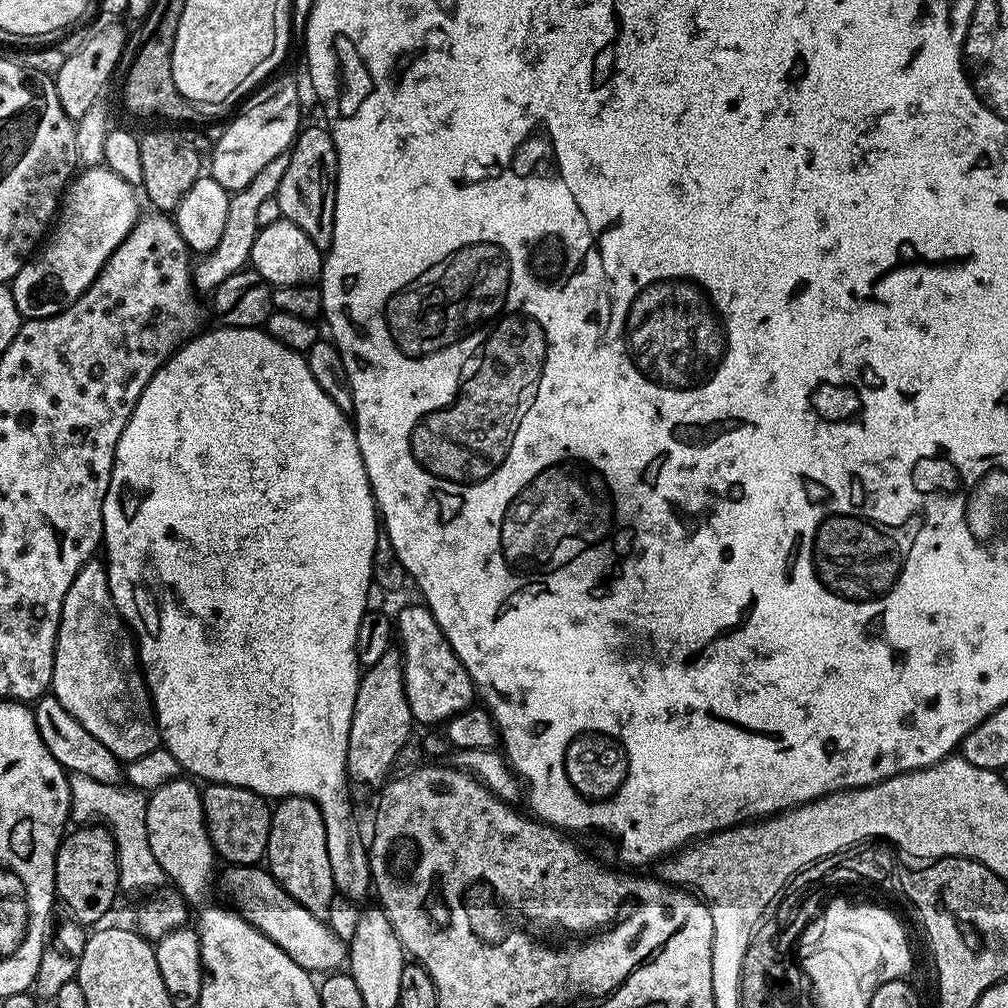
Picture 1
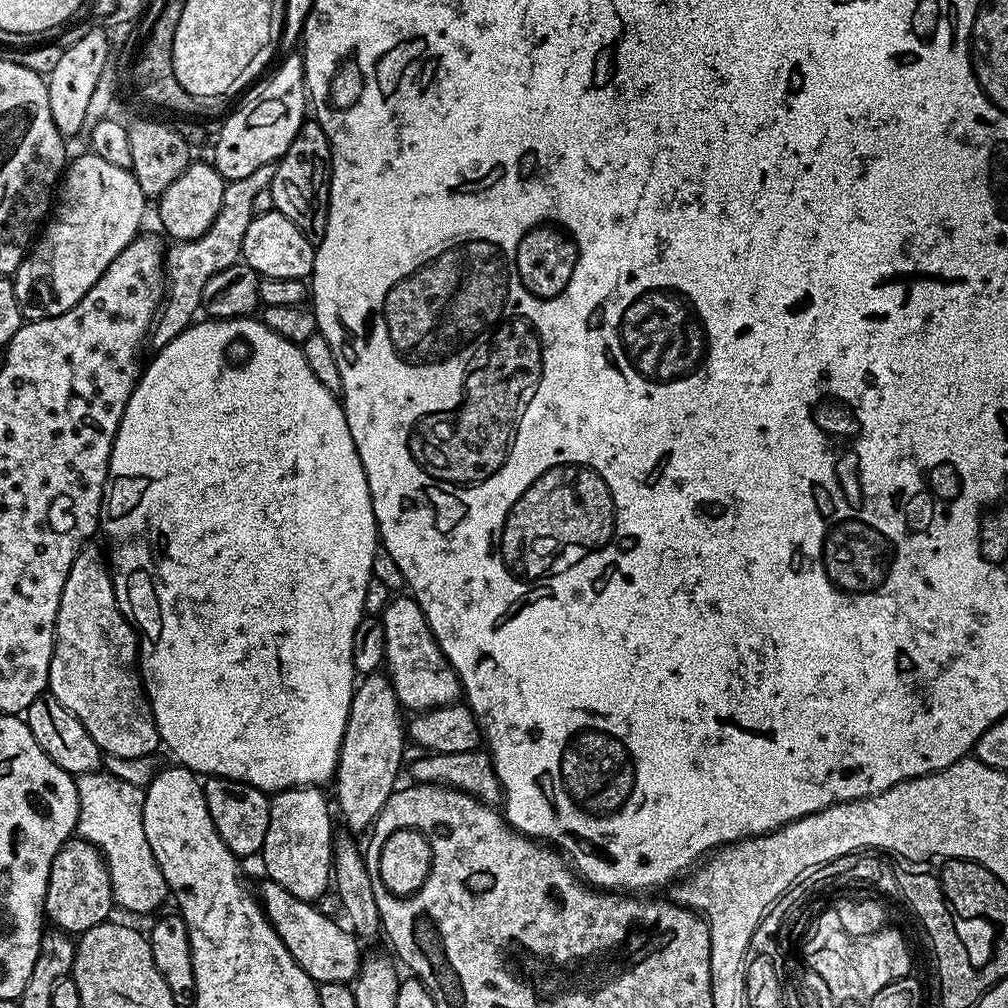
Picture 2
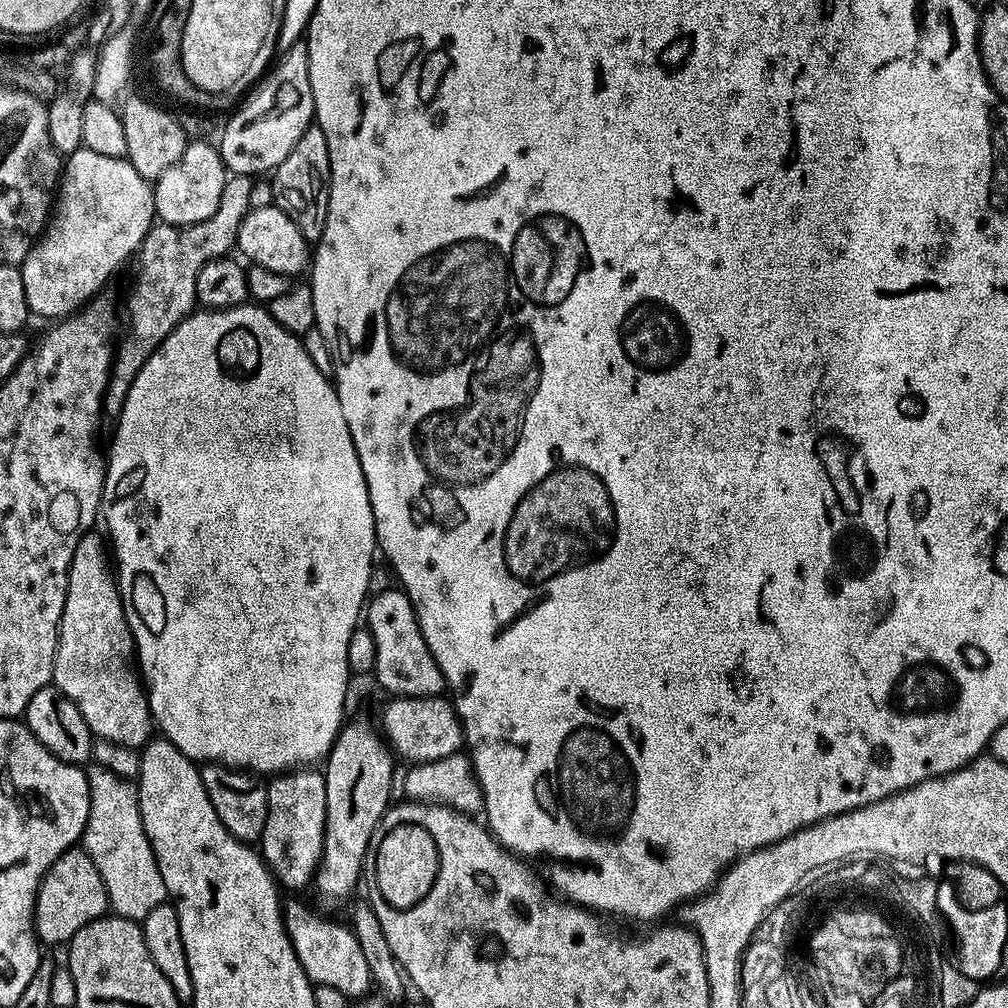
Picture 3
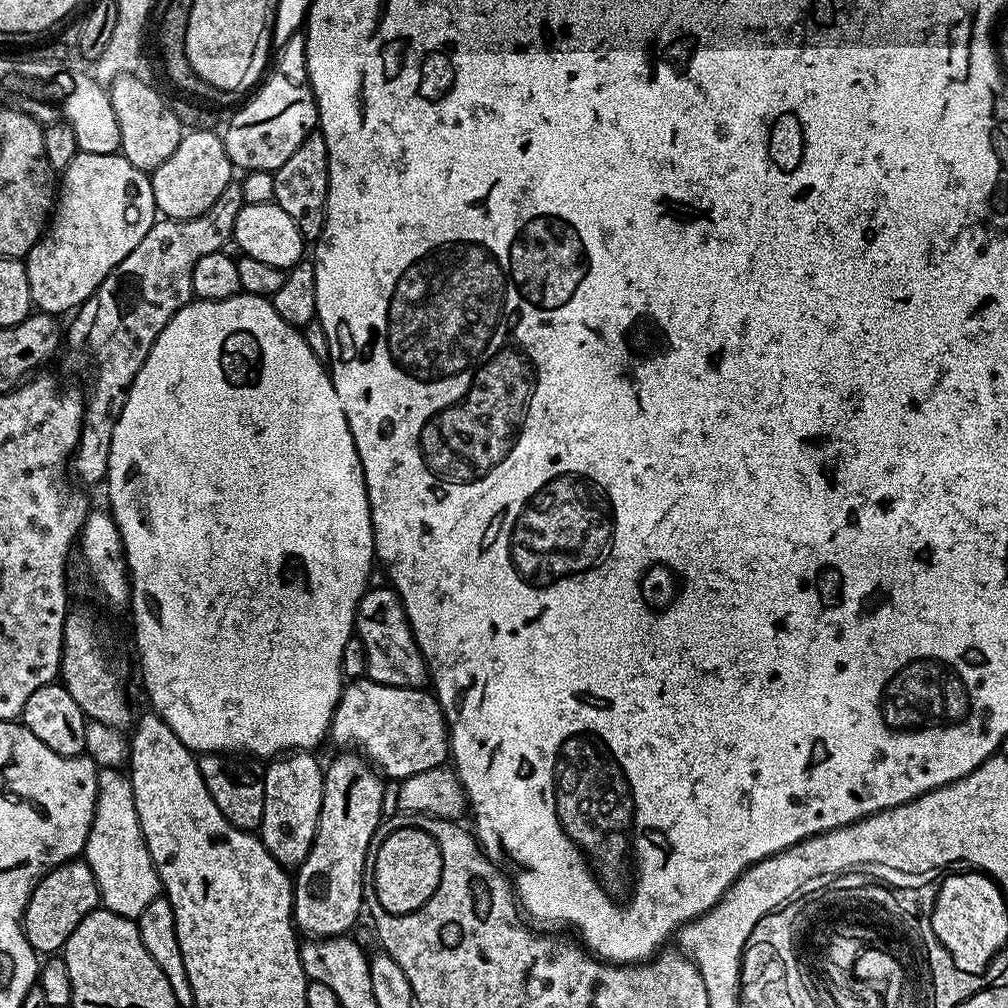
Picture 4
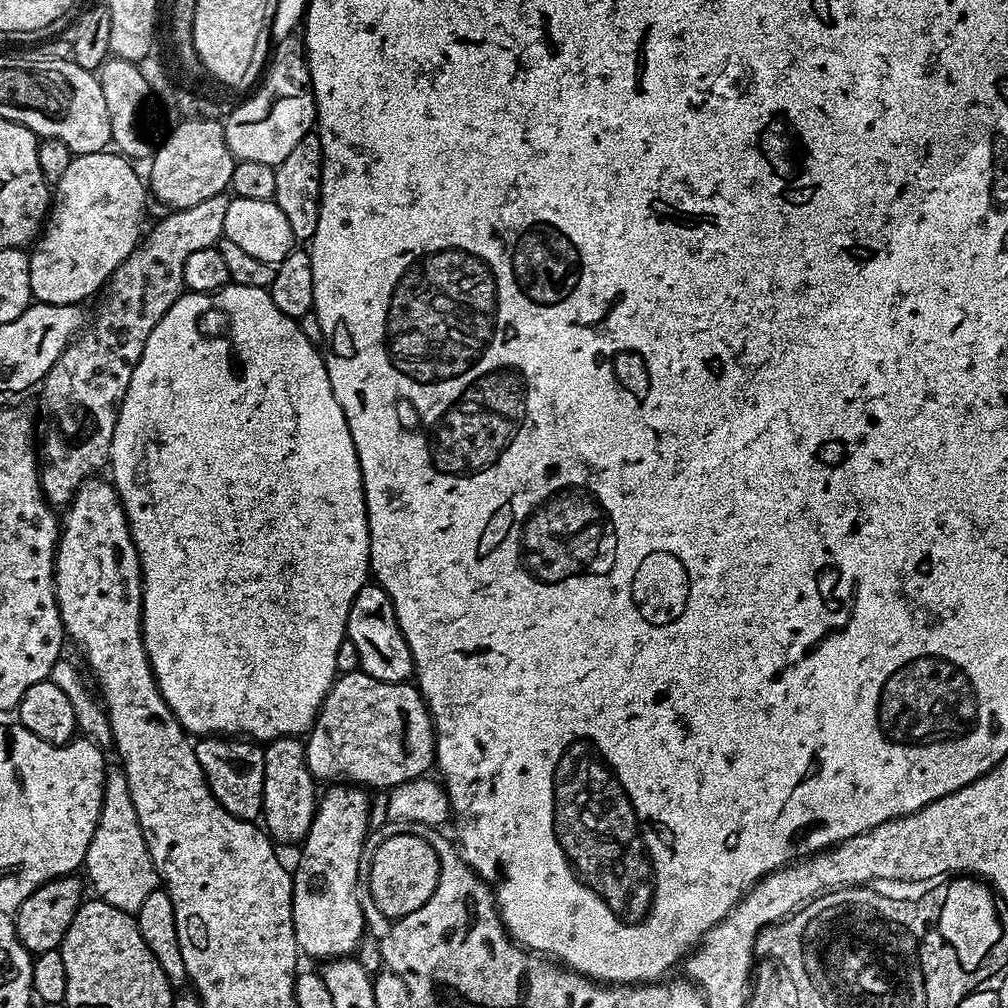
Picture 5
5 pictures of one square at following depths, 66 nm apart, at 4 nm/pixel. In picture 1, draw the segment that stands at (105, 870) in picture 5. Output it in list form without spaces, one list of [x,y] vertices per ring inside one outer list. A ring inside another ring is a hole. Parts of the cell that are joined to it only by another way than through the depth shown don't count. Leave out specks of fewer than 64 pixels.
[[[77,772],[69,775],[68,785],[72,799],[71,819],[80,826],[103,826],[112,836],[118,858],[119,891],[152,894],[163,889],[160,887],[166,884],[166,877],[162,866],[158,866],[158,858],[154,858],[154,850],[150,850],[150,834],[146,830],[148,796],[123,783],[94,782],[94,778]]]

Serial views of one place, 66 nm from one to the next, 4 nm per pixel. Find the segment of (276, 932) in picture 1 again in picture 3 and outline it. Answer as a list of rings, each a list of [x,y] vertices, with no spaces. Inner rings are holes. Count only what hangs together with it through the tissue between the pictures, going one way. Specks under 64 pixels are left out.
[[[292,900],[283,905],[284,928],[296,951],[302,970],[313,985],[325,984],[342,990],[350,998],[363,998],[369,995],[373,987],[370,966],[366,966],[366,954],[358,946],[358,938],[347,923],[335,924],[332,920],[323,920],[316,912],[311,912],[304,904]]]

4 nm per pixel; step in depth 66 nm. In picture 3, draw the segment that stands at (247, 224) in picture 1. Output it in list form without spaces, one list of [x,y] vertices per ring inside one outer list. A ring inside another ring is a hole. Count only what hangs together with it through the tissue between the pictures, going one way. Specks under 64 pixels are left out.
[[[229,175],[222,190],[222,198],[218,198],[218,210],[214,210],[214,214],[210,214],[210,218],[206,218],[206,222],[187,224],[185,228],[156,222],[153,223],[152,229],[145,234],[138,249],[138,255],[135,257],[135,260],[137,259],[136,277],[133,278],[132,289],[128,292],[128,333],[124,337],[121,335],[115,345],[112,377],[108,379],[108,388],[104,392],[104,412],[107,415],[112,415],[112,418],[119,417],[120,411],[124,408],[124,400],[128,397],[130,386],[134,382],[134,378],[138,378],[138,370],[142,370],[142,366],[146,366],[146,362],[152,357],[152,351],[185,318],[192,315],[198,304],[195,287],[199,271],[211,260],[227,257],[236,248],[238,230],[250,210],[250,186],[252,182],[253,177],[251,176]]]

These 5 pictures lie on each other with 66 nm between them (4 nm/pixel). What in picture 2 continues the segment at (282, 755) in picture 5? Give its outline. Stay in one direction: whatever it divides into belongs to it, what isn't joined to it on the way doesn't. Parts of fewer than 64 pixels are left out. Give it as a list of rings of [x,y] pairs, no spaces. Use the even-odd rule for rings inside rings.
[[[305,786],[302,788],[286,788],[282,792],[277,792],[270,800],[270,822],[266,826],[266,838],[264,839],[264,847],[262,849],[262,857],[264,856],[264,868],[267,879],[278,882],[286,890],[290,890],[290,894],[294,894],[294,898],[299,900],[307,900],[309,902],[319,901],[319,896],[324,891],[329,891],[330,881],[332,880],[332,857],[334,855],[334,831],[332,832],[332,816],[334,820],[334,812],[330,807],[330,800],[323,796],[321,789],[316,786]]]

